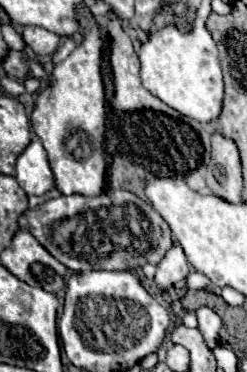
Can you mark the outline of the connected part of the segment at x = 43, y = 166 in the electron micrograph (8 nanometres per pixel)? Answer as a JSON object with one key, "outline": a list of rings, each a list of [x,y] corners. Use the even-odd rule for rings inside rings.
{"outline":[[[36,135],[16,161],[16,179],[28,195],[40,197],[54,189],[54,173],[48,165],[46,151]]]}

